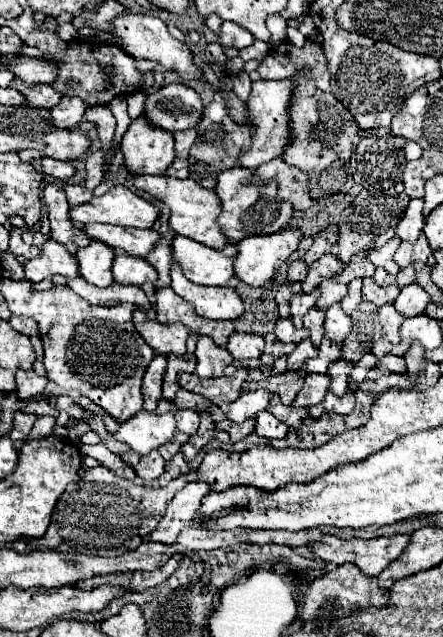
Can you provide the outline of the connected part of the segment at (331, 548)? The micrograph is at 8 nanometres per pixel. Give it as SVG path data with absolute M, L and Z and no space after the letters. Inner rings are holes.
M324 535L318 543L310 545L314 555L332 563L354 563L366 575L378 577L394 559L408 547L408 535L376 537L376 539L340 539L336 535Z

